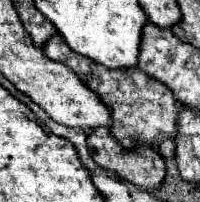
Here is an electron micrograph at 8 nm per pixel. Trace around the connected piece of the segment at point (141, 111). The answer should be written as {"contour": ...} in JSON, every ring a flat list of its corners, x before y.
{"contour":[[55,33,47,45,43,45,45,55,49,55,53,61,65,63,71,67,79,79,95,91,101,101,113,111,113,125,111,135,125,145,125,149,135,149,137,145,159,145,165,139,175,139,177,135,177,117,181,111,181,103,173,97,173,93,159,81,153,81,139,69,127,69,127,71,113,71,105,69,103,65,97,65,95,61,89,61,89,57,81,57,79,53,73,53,69,45]]}

